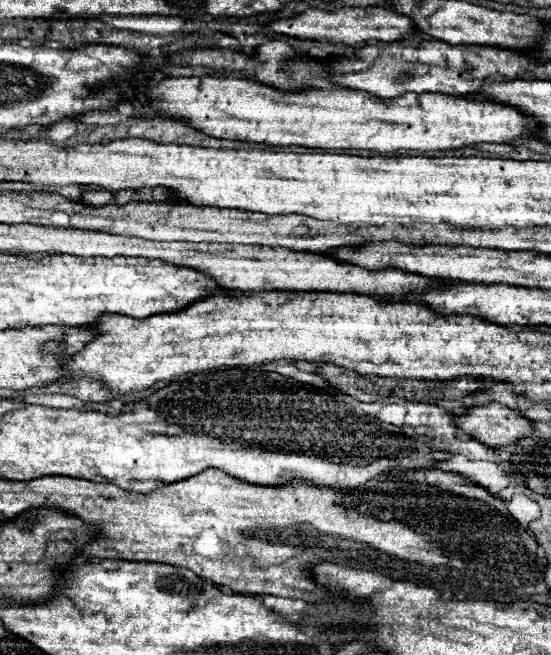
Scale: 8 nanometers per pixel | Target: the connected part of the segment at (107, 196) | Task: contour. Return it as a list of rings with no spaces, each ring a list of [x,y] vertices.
[[[84,190],[80,202],[90,204],[90,206],[104,206],[108,202],[114,202],[114,194],[104,192],[104,190]]]

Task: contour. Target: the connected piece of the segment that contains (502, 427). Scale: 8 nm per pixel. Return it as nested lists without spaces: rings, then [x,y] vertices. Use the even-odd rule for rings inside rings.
[[[498,402],[468,408],[456,418],[456,426],[490,448],[508,446],[518,438],[532,434],[530,420],[522,418],[518,410],[506,408]]]

